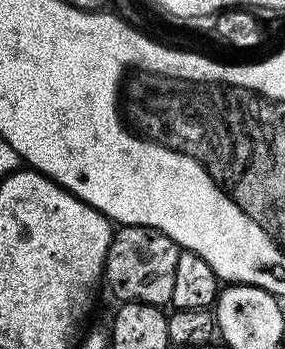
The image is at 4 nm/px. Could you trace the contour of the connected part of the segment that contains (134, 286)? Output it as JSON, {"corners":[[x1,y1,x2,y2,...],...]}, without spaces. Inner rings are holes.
{"corners":[[119,225,108,248,104,286,118,297,119,303,143,302,163,308,169,307,179,249,163,230,151,226]]}

